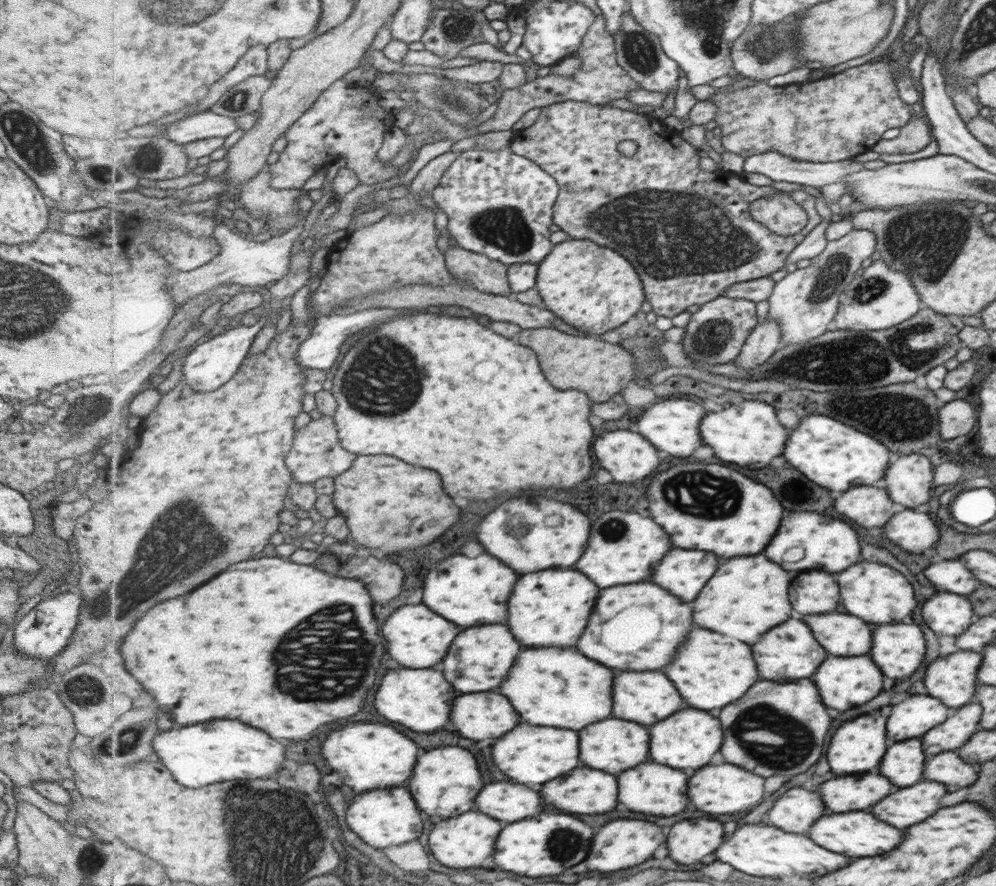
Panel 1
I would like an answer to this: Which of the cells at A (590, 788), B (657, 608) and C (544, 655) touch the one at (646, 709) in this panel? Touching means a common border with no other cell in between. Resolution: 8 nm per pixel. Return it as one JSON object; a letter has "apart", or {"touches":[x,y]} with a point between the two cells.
{"A":"apart","B":{"touches":[640,670]},"C":{"touches":[613,693]}}

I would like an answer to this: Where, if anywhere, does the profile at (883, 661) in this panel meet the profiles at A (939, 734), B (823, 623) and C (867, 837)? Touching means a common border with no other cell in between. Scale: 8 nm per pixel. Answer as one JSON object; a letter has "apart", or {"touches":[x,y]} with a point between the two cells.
{"A":"apart","B":{"touches":[871,640]},"C":"apart"}

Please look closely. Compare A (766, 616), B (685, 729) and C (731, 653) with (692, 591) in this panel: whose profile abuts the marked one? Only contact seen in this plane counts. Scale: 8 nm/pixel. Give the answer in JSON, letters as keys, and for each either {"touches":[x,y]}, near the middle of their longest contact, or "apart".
{"A":{"touches":[709,581]},"B":"apart","C":"apart"}

